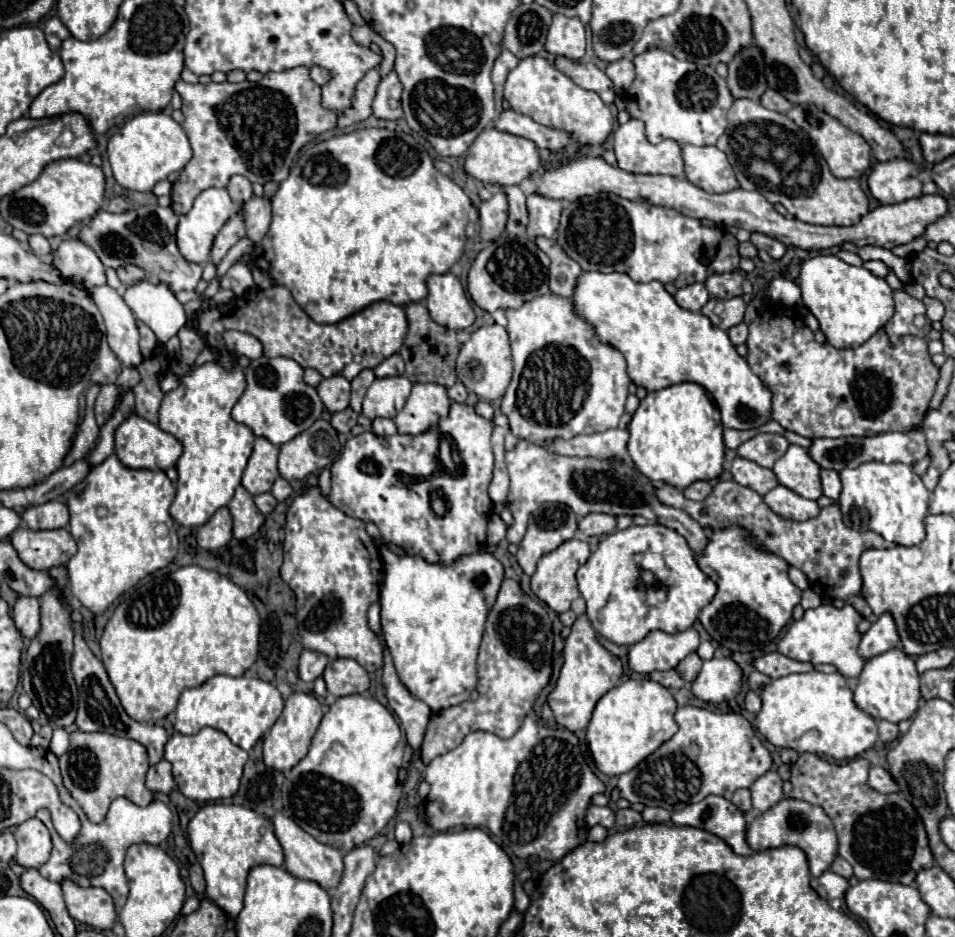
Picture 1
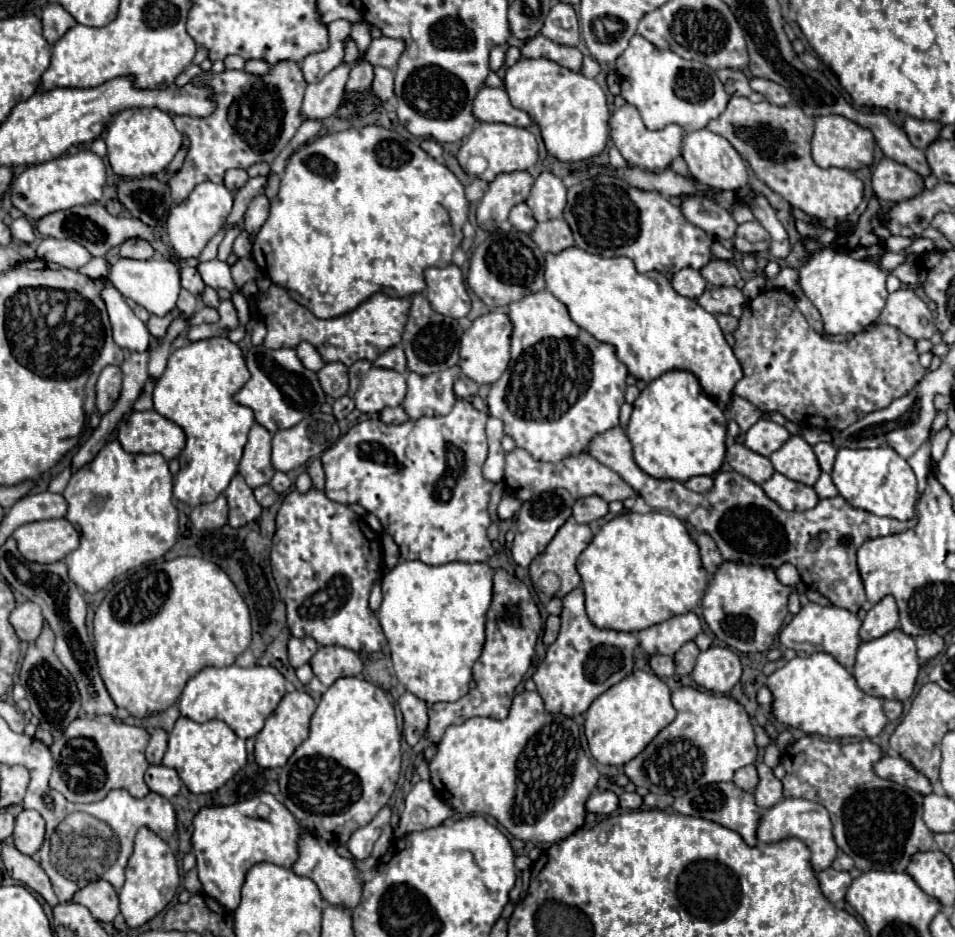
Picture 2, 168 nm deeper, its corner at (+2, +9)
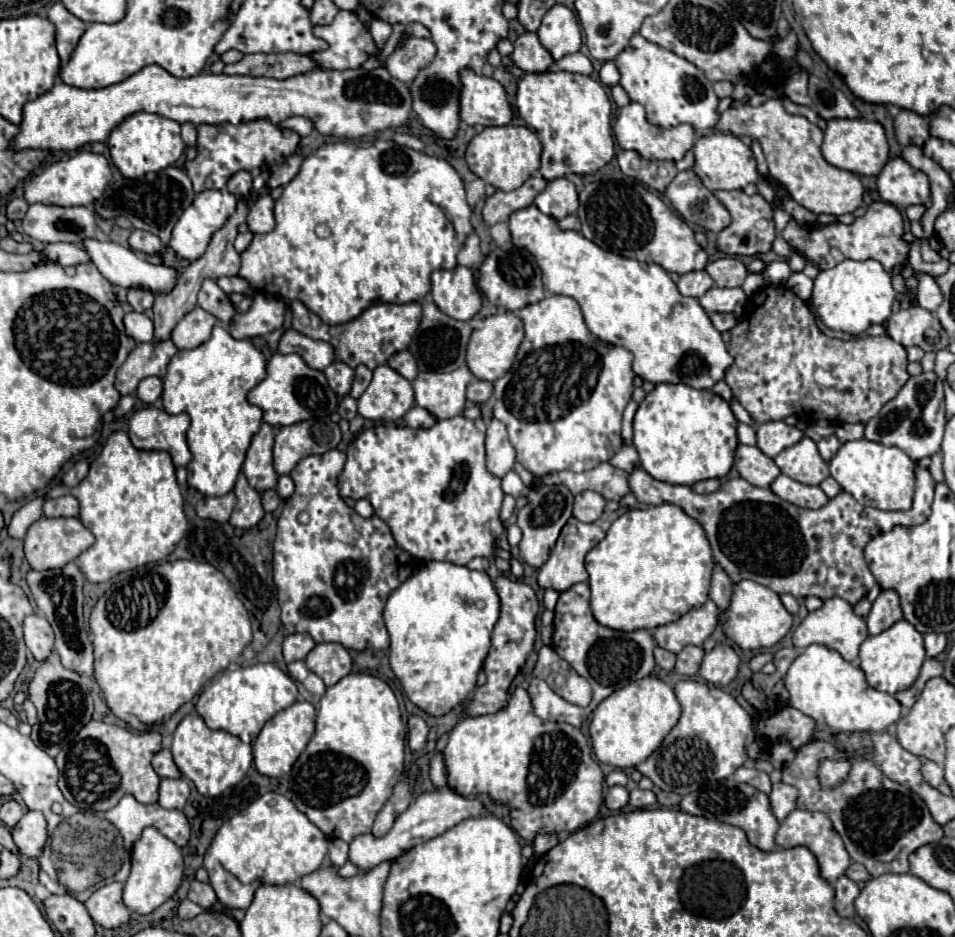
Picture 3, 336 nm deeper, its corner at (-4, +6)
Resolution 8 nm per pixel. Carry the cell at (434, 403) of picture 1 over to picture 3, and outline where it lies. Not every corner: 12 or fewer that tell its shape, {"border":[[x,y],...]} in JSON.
{"border":[[468,366],[420,372],[412,382],[416,404],[436,419],[460,414]]}

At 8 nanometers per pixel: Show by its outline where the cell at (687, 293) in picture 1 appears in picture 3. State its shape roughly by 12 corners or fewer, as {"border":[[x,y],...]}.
{"border":[[706,270],[680,276],[682,296],[702,298],[714,282]]}

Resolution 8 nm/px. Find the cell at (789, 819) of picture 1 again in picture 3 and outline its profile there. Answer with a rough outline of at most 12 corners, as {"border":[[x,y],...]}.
{"border":[[792,810],[776,832],[780,848],[806,846],[820,876],[836,882],[850,856],[830,818]]}

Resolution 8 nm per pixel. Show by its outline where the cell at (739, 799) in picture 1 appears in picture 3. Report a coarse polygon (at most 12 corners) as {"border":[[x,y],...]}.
{"border":[[756,768],[734,772],[736,782],[746,782],[764,794],[770,794],[768,774]]}

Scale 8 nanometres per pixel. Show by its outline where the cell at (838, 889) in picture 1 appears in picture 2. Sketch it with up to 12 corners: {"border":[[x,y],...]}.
{"border":[[824,869],[818,873],[824,897],[844,901],[852,883],[846,871]]}

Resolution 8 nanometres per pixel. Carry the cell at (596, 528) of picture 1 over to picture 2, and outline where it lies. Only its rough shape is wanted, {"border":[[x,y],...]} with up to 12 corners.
{"border":[[598,495],[582,497],[572,507],[578,523],[590,523],[608,513]]}

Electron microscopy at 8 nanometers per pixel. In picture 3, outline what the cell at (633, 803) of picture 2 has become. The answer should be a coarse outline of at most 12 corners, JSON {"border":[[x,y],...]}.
{"border":[[632,790],[630,806],[634,810],[656,804],[652,790]]}

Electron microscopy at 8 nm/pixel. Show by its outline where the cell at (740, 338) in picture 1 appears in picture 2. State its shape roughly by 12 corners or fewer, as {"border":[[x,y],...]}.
{"border":[[716,315],[724,333],[734,333],[738,319],[732,315]]}

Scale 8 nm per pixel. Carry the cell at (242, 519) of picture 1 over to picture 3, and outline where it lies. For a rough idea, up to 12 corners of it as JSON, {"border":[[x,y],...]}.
{"border":[[242,472],[234,484],[230,524],[256,526],[264,518],[260,494]]}

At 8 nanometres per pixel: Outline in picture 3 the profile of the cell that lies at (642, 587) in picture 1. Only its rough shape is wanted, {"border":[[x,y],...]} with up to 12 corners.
{"border":[[674,504],[634,508],[586,556],[590,608],[654,630],[702,606],[714,558]]}

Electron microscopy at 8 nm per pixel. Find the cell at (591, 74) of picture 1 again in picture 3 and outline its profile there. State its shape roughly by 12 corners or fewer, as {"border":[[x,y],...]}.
{"border":[[524,32],[514,42],[512,62],[526,72],[548,72],[554,58]]}

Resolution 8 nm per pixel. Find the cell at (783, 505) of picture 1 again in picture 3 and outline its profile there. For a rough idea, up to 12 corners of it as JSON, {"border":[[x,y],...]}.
{"border":[[784,474],[772,492],[800,508],[822,508],[828,496],[820,486],[800,484]]}

